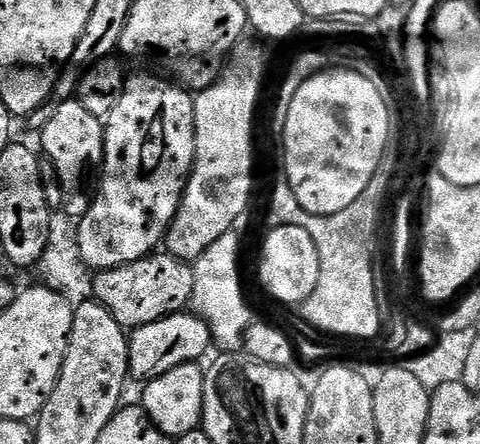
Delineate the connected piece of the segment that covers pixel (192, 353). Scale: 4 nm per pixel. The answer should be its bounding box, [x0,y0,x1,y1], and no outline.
[128,313,211,381]

